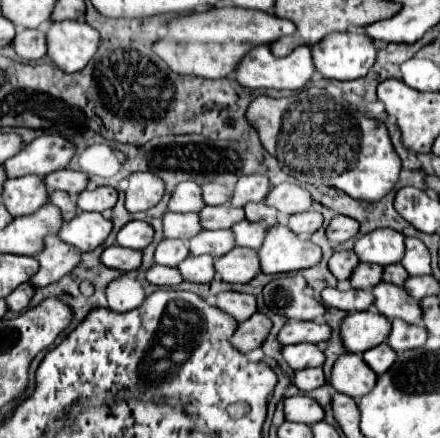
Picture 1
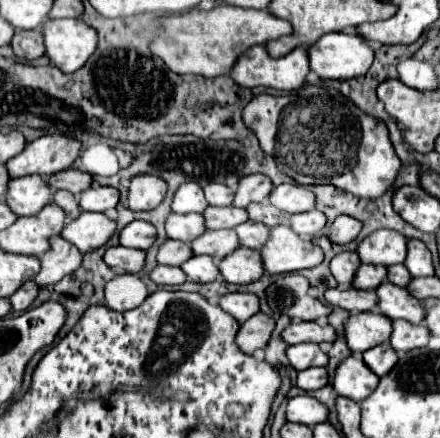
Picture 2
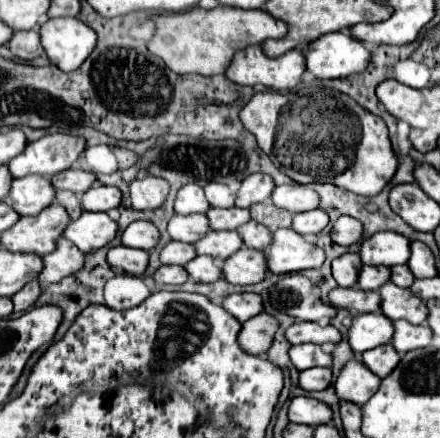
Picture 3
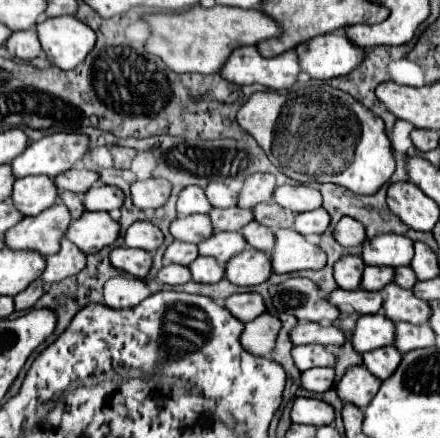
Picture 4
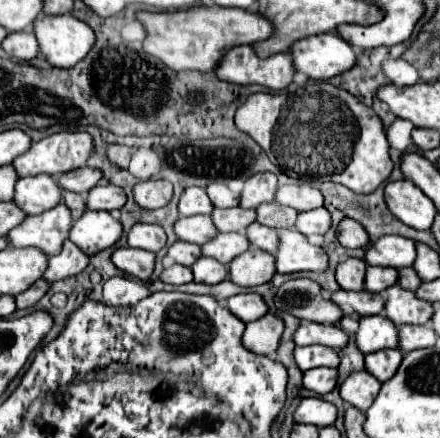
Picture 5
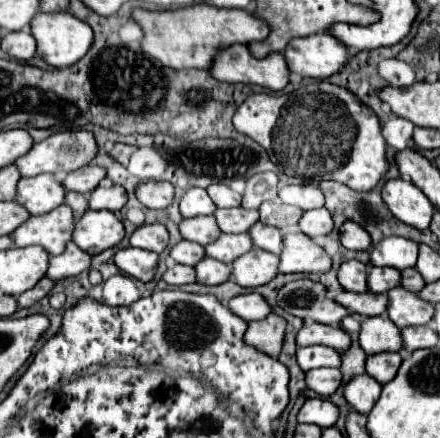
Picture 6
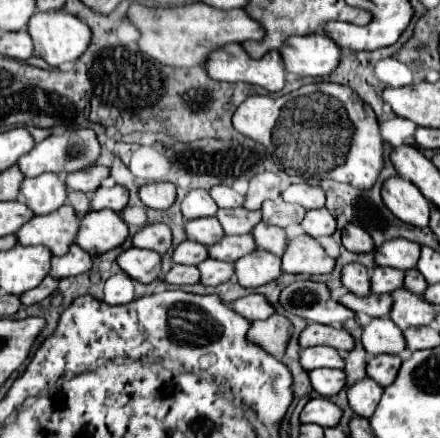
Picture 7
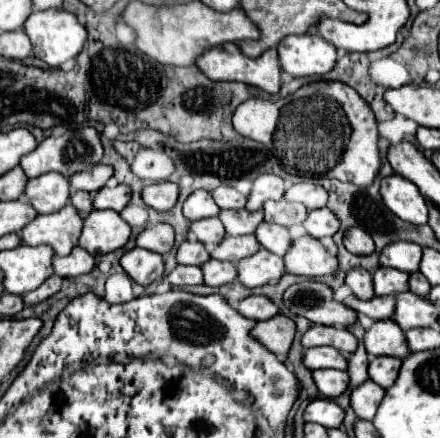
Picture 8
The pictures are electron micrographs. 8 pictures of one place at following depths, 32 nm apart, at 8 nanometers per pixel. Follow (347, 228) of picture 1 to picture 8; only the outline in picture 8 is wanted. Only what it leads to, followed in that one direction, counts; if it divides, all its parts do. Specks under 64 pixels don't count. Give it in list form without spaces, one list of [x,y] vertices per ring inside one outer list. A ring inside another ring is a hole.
[[[352,228],[344,234],[344,246],[348,252],[358,256],[370,256],[374,252],[374,240],[362,228]]]

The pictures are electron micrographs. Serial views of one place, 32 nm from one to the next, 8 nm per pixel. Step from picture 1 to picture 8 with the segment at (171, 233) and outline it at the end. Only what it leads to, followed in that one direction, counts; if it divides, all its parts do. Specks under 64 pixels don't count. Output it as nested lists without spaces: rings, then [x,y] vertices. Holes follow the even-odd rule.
[[[204,218],[190,224],[190,236],[206,246],[216,246],[224,240],[226,230],[218,218]]]

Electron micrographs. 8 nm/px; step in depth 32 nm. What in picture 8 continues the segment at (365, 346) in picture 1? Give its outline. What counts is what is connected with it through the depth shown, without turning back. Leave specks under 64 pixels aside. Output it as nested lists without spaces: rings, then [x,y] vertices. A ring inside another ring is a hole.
[[[392,320],[374,322],[370,330],[366,330],[364,346],[370,356],[396,356],[404,358],[408,354],[408,342],[402,328]]]

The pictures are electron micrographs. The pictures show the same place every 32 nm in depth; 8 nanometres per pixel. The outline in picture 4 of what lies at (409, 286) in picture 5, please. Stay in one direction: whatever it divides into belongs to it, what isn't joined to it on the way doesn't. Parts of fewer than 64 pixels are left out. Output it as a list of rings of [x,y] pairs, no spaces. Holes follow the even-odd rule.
[[[400,266],[400,268],[396,268],[396,280],[394,280],[400,288],[408,288],[408,290],[412,290],[414,288],[414,284],[418,282],[418,278],[416,278],[416,274],[414,274],[414,270],[412,268],[408,268],[408,266]]]

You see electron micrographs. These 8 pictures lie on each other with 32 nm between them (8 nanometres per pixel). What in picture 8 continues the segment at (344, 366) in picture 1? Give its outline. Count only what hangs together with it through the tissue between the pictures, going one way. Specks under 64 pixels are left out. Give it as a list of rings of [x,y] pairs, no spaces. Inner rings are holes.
[[[372,380],[364,382],[362,386],[358,386],[356,390],[352,390],[352,400],[350,400],[350,406],[352,410],[356,412],[356,416],[360,420],[368,420],[372,422],[374,416],[376,416],[376,410],[384,398],[386,390],[380,388],[378,384],[374,384]]]

